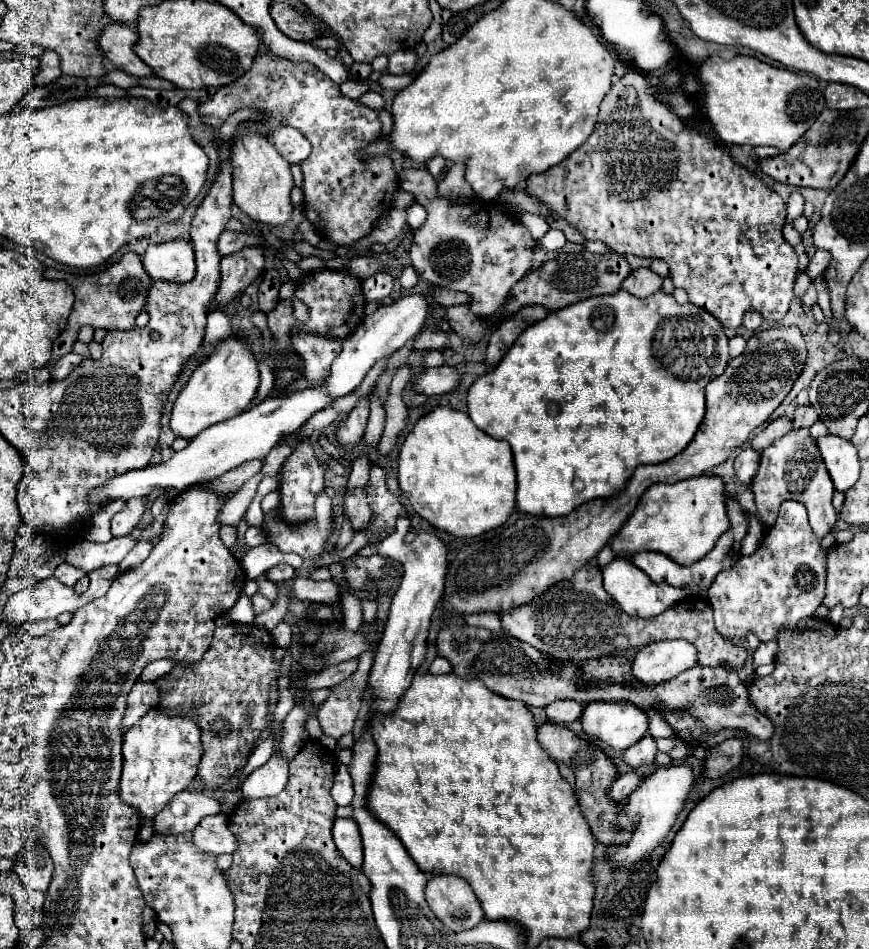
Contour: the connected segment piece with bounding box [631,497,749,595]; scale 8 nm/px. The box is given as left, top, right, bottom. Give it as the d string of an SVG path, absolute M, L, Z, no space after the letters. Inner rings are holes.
M729 497L727 499L727 511L729 511L729 521L733 523L733 527L719 539L717 547L705 555L705 559L701 559L699 563L693 563L693 565L687 565L687 567L681 567L677 563L673 563L667 555L661 555L661 553L635 553L631 557L631 563L635 567L639 567L641 571L645 571L655 583L667 583L671 587L689 587L693 593L701 593L701 595L707 595L707 589L711 587L711 583L715 581L715 577L725 571L725 569L731 569L737 559L739 559L739 549L741 549L741 541L749 529L749 519L747 519L747 511L737 503L737 499Z

